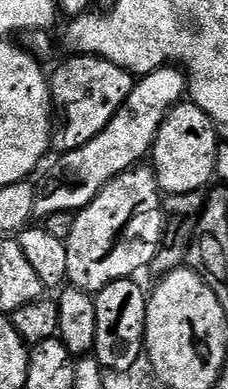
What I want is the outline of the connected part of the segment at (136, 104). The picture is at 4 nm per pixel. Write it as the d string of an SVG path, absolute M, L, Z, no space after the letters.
M167 66L157 68L152 74L141 77L135 83L134 88L128 94L128 98L122 104L112 122L96 138L92 138L84 146L76 150L59 155L58 165L50 172L50 177L43 182L34 193L34 214L38 218L47 218L58 213L77 213L78 209L85 208L96 198L96 194L102 192L102 187L112 179L113 176L119 176L121 172L129 171L139 162L151 155L154 139L158 136L160 126L164 122L167 112L179 103L187 95L188 85L186 83L186 74L178 66Z

